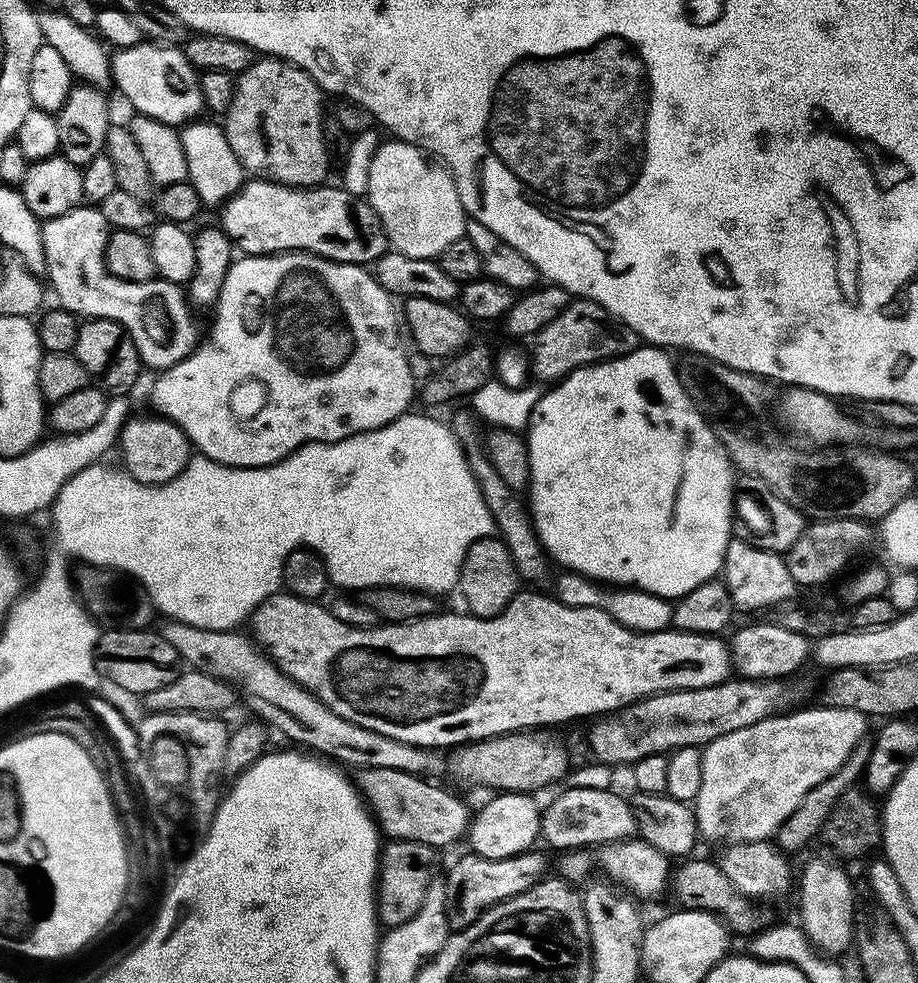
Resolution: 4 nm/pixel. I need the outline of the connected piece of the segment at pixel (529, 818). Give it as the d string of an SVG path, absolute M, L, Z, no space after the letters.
M502 792L489 796L492 797L477 812L475 809L474 815L471 817L466 833L466 844L472 847L469 849L475 855L481 856L482 858L490 858L491 860L521 856L523 852L535 849L538 841L541 839L540 817L542 815L542 804L539 804L535 800L537 797L527 792Z

